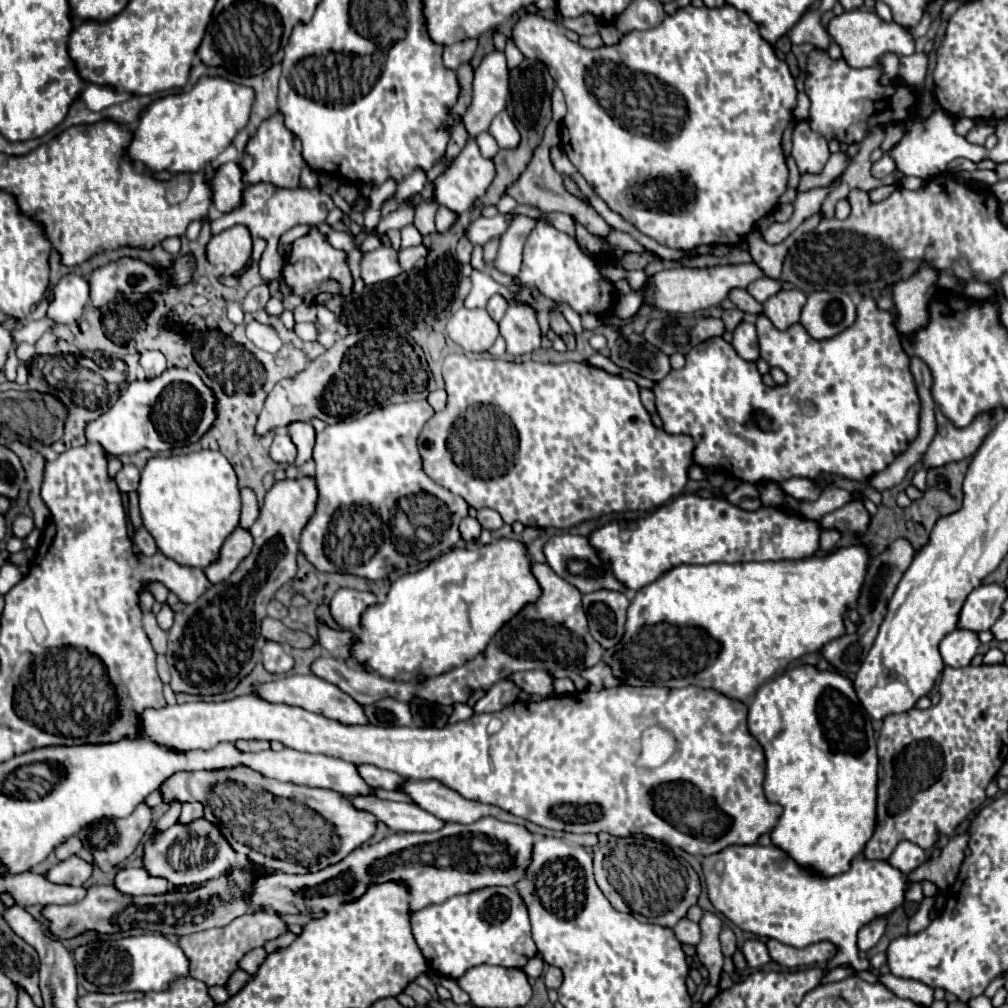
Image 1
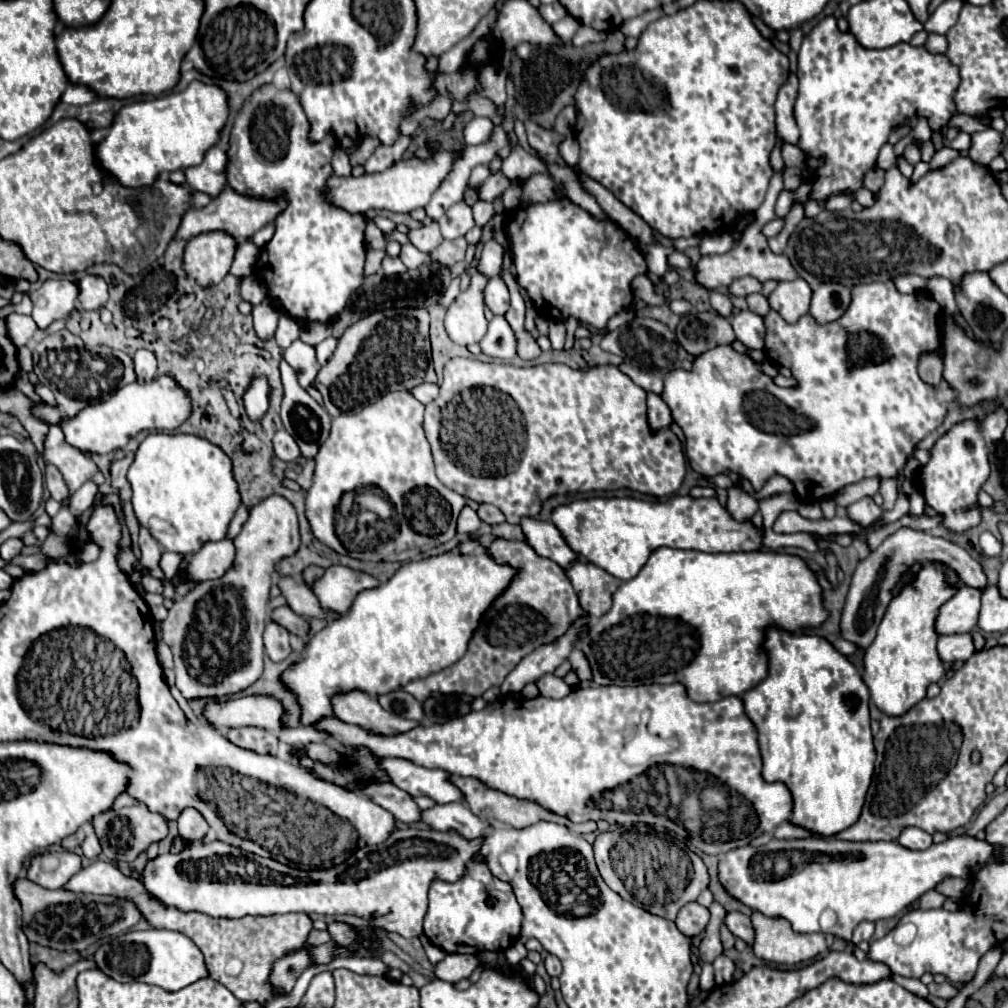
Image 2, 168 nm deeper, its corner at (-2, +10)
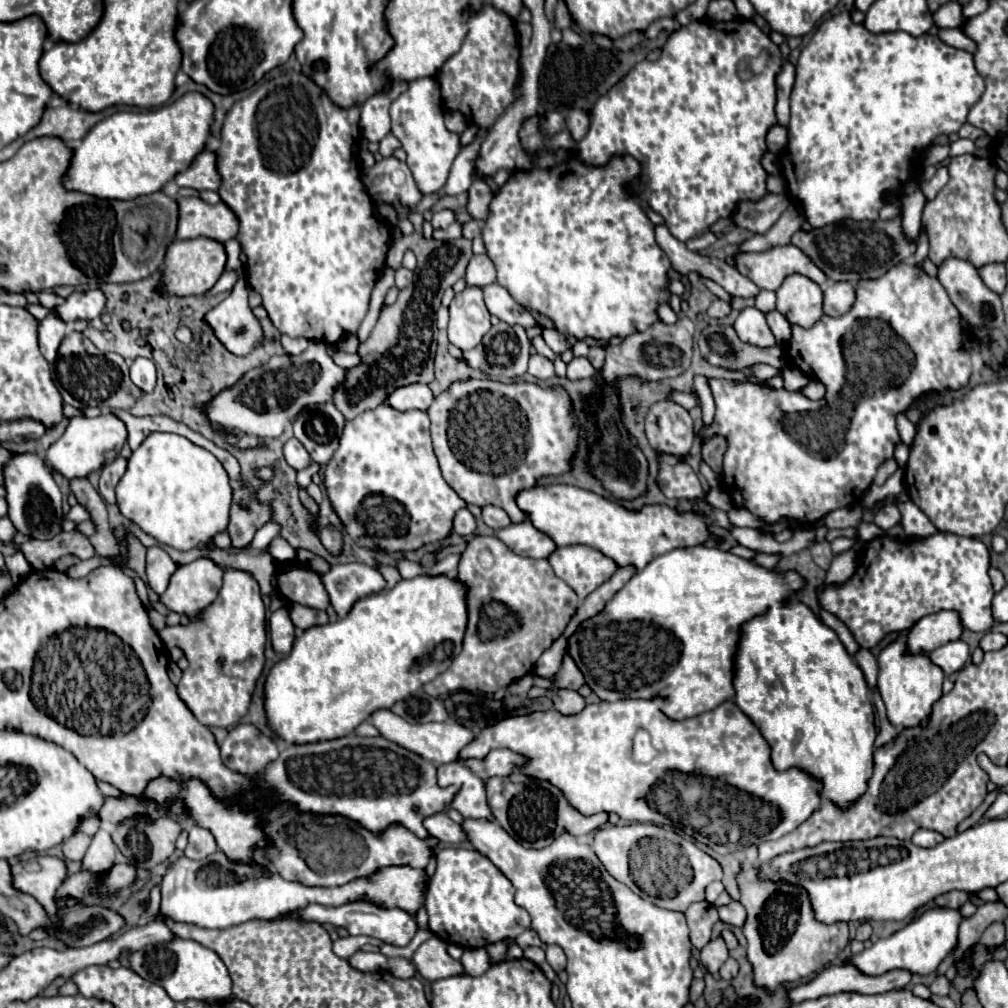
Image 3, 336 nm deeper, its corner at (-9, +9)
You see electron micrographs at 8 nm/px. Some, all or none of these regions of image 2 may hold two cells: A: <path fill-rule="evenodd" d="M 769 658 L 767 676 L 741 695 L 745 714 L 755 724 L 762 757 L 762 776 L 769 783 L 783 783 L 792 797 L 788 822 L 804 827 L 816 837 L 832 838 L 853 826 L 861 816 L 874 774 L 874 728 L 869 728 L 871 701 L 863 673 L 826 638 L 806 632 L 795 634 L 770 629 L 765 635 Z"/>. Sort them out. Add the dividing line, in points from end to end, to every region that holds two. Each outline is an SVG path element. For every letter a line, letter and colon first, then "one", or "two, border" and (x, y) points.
A: one

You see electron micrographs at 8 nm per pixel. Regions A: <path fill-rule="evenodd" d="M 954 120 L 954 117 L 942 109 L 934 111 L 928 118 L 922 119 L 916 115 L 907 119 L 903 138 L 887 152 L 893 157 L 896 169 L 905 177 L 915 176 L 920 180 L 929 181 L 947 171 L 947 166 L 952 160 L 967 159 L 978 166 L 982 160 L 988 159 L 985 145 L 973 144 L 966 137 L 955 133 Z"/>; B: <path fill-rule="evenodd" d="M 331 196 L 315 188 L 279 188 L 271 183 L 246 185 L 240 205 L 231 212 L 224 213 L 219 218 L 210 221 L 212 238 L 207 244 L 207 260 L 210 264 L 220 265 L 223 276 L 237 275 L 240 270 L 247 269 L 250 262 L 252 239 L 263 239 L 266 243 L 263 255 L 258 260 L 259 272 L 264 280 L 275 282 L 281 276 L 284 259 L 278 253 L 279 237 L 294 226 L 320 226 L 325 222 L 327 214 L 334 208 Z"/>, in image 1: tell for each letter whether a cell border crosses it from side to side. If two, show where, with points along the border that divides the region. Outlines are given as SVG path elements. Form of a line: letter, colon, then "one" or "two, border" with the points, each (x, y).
A: one
B: two, border (212, 235), (235, 224), (240, 224), (248, 231), (252, 238)

